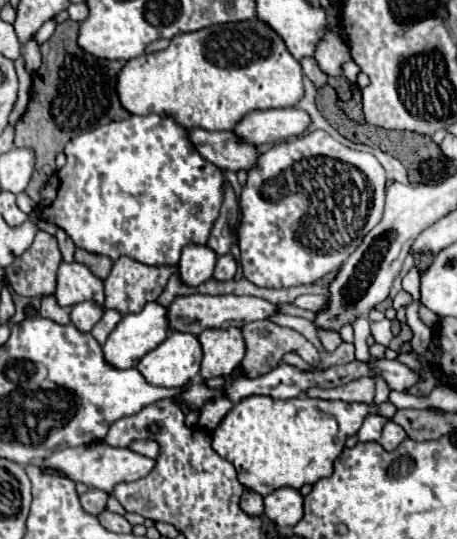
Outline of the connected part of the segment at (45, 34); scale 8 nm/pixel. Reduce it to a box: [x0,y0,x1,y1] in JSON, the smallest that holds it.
[35,19,55,47]

